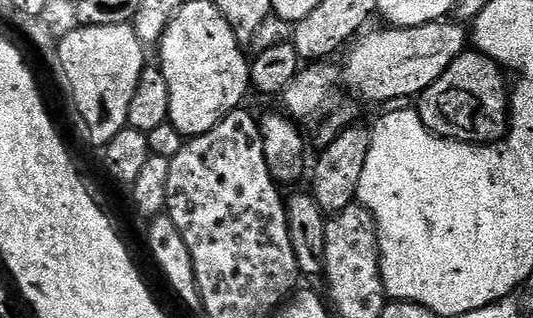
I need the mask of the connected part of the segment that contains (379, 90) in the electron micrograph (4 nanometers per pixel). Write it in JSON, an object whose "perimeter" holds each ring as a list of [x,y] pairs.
{"perimeter":[[[441,21],[417,27],[384,29],[388,31],[369,30],[363,37],[357,38],[343,56],[340,79],[350,90],[361,91],[376,103],[408,99],[411,95],[419,97],[469,46],[469,32],[459,26],[463,27],[456,21]]]}

